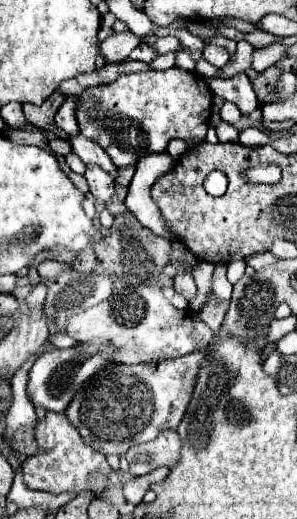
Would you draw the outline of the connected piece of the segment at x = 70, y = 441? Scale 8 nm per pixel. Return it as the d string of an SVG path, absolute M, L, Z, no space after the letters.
M49 411L45 415L43 421L39 421L39 425L35 427L35 439L39 443L39 447L43 447L45 451L41 455L29 457L23 463L23 481L29 489L33 491L47 491L47 493L81 493L87 489L87 481L89 475L95 471L107 471L109 473L109 489L115 487L117 481L117 473L107 465L105 455L101 455L99 451L95 451L93 447L89 447L79 431L71 425L71 421L67 421L65 413L53 413Z

